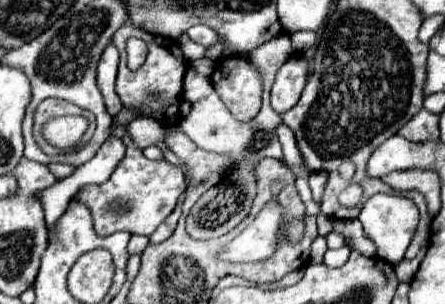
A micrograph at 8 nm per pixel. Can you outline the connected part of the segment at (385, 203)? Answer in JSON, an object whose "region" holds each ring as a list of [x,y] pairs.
{"region":[[[374,195],[370,197],[360,213],[360,223],[364,227],[366,237],[376,245],[376,255],[392,265],[396,265],[398,261],[404,259],[404,251],[408,249],[416,225],[418,225],[418,209],[414,203],[406,203],[406,197],[398,197],[398,195]]]}

